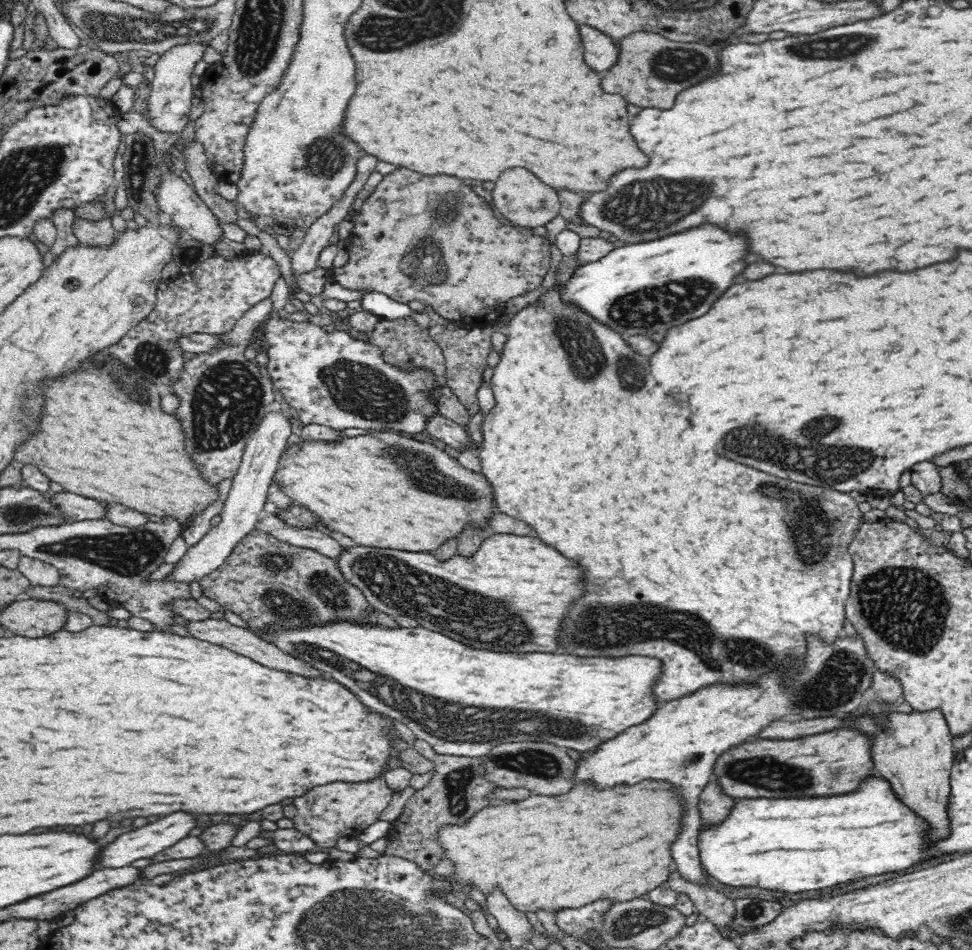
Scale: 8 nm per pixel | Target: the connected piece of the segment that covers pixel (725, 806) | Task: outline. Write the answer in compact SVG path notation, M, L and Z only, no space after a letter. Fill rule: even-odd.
M710 780L704 787L704 792L700 794L700 814L702 820L706 820L706 824L718 824L722 822L730 810L732 810L734 798L724 796L720 793L720 785L714 780Z

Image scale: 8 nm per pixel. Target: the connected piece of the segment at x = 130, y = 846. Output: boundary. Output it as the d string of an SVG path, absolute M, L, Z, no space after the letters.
M176 812L176 814L170 814L158 822L152 822L144 828L138 828L134 832L126 832L122 836L118 836L112 844L104 846L102 848L102 854L98 856L98 868L120 868L120 866L128 866L132 864L134 860L140 860L140 858L150 858L154 854L158 854L160 850L164 848L170 848L174 842L182 840L184 836L188 836L190 828L196 826L196 818L192 814L186 814L186 812Z

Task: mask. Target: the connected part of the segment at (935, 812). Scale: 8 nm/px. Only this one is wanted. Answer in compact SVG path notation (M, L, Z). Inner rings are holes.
M937 708L920 712L912 710L909 713L899 712L896 709L887 711L884 720L879 720L869 713L844 714L840 718L818 718L818 720L800 720L800 722L772 722L758 734L761 738L774 740L794 740L806 734L822 734L826 731L840 730L842 727L864 732L872 744L872 762L874 774L884 776L892 788L900 794L900 800L912 808L918 816L926 818L932 826L930 838L944 838L950 834L948 822L948 792L950 792L950 770L954 760L955 748L944 713Z

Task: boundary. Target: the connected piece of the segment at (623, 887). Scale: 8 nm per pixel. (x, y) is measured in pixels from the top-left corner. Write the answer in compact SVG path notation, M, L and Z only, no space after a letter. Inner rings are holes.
M640 782L634 786L614 786L608 790L596 790L592 784L576 783L570 792L560 794L560 796L544 796L532 794L526 797L522 802L502 802L491 804L478 810L478 814L474 814L472 818L468 818L468 824L444 824L438 828L438 843L440 848L444 848L444 860L450 860L454 864L454 874L452 880L456 884L462 886L474 886L480 888L482 894L490 894L494 888L500 888L506 898L520 910L520 912L538 912L538 910L552 910L552 913L560 912L560 910L574 910L588 906L592 902L628 902L639 898L642 894L654 890L660 886L666 878L676 870L676 864L670 856L670 844L676 840L678 830L680 830L680 816L682 816L682 804L676 792L672 792L672 786L662 782Z

